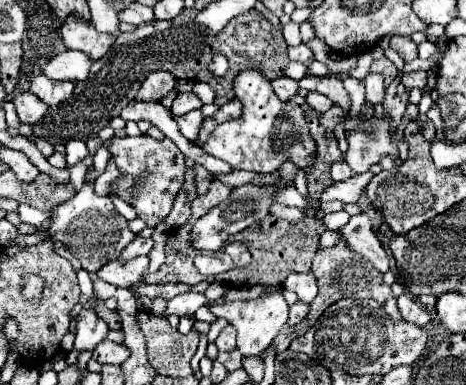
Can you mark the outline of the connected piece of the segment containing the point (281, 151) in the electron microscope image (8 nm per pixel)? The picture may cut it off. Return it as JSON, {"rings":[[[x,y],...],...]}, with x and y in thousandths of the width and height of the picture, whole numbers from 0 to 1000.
{"rings":[[[552,179],[513,184],[500,205],[500,236],[504,252],[521,268],[521,299],[513,309],[466,325],[436,387],[448,403],[487,418],[500,439],[582,449],[599,439],[612,418],[629,418],[642,439],[659,449],[676,423],[680,371],[667,356],[650,278],[603,262],[586,242],[577,205],[569,205],[569,195]]]}

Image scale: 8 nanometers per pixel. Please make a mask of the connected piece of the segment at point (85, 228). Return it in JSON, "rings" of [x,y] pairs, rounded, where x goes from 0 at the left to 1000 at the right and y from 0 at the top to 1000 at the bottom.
{"rings":[[[212,382],[204,397],[204,413],[200,413],[200,439],[195,439],[195,449],[182,455],[174,496],[152,522],[109,538],[114,579],[97,595],[101,610],[131,626],[139,636],[139,647],[161,673],[170,673],[178,699],[191,709],[212,704],[234,678],[247,678],[260,662],[260,652],[268,647],[268,636],[277,636],[290,621],[290,605],[277,595],[273,569],[251,553],[238,517],[212,512],[200,496],[200,475],[225,444],[230,418],[234,418],[234,392],[225,382]]]}

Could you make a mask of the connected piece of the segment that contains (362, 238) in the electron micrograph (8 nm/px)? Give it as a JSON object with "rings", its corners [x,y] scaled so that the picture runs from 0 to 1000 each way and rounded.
{"rings":[[[783,553],[753,564],[753,574],[732,595],[740,631],[770,662],[788,668],[818,709],[835,704],[835,662],[822,647],[809,605],[796,590],[796,569]]]}

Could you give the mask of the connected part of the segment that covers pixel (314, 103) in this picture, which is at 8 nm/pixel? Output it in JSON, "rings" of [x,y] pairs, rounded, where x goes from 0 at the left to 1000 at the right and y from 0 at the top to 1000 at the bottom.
{"rings":[[[667,236],[655,257],[659,257],[659,273],[667,273],[667,278],[672,278],[676,288],[685,288],[685,294],[706,288],[710,273],[715,273],[715,262],[710,262],[706,252],[697,252],[697,247],[689,247],[689,242],[676,242],[676,236]]]}

